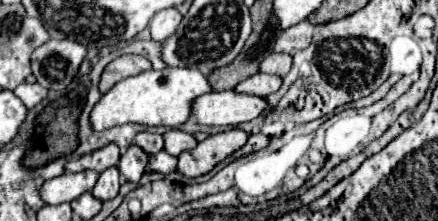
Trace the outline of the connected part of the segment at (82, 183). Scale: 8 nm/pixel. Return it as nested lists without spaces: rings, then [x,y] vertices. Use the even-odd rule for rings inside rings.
[[[80,171],[80,173],[62,173],[60,177],[48,179],[40,187],[40,197],[46,205],[60,205],[78,199],[82,193],[90,191],[98,181],[96,171]]]

